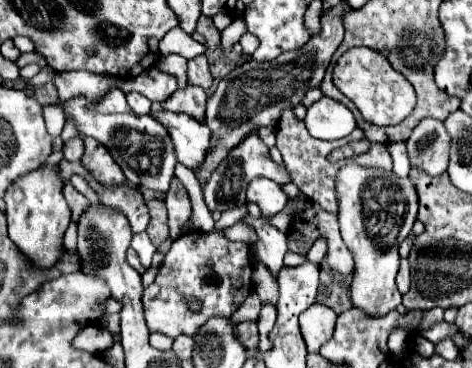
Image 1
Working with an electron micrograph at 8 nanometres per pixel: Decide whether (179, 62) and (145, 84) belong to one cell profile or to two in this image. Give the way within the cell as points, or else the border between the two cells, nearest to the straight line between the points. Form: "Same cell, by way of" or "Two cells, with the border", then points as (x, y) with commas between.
Two cells, with the border (158, 67), (159, 72), (162, 72), (163, 74), (169, 74), (169, 76), (172, 76), (174, 77), (174, 79), (176, 79), (177, 89)

